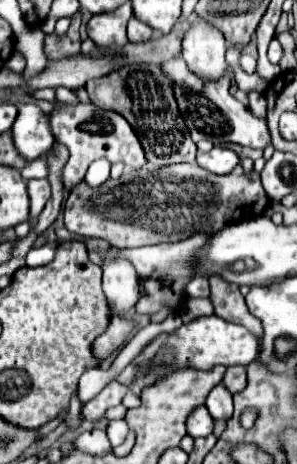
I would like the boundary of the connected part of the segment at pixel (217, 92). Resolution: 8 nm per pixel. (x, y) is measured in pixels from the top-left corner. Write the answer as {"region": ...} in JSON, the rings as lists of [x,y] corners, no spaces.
{"region":[[[184,58],[166,60],[166,62],[162,62],[160,68],[172,80],[174,98],[178,102],[180,114],[182,114],[194,142],[200,142],[200,140],[210,140],[212,144],[234,142],[234,144],[240,144],[240,146],[260,148],[260,150],[264,150],[272,142],[266,120],[254,118],[248,112],[248,108],[228,92],[230,80],[232,80],[232,70],[230,68],[222,74],[220,80],[202,80],[198,74],[194,74],[184,64]]]}

